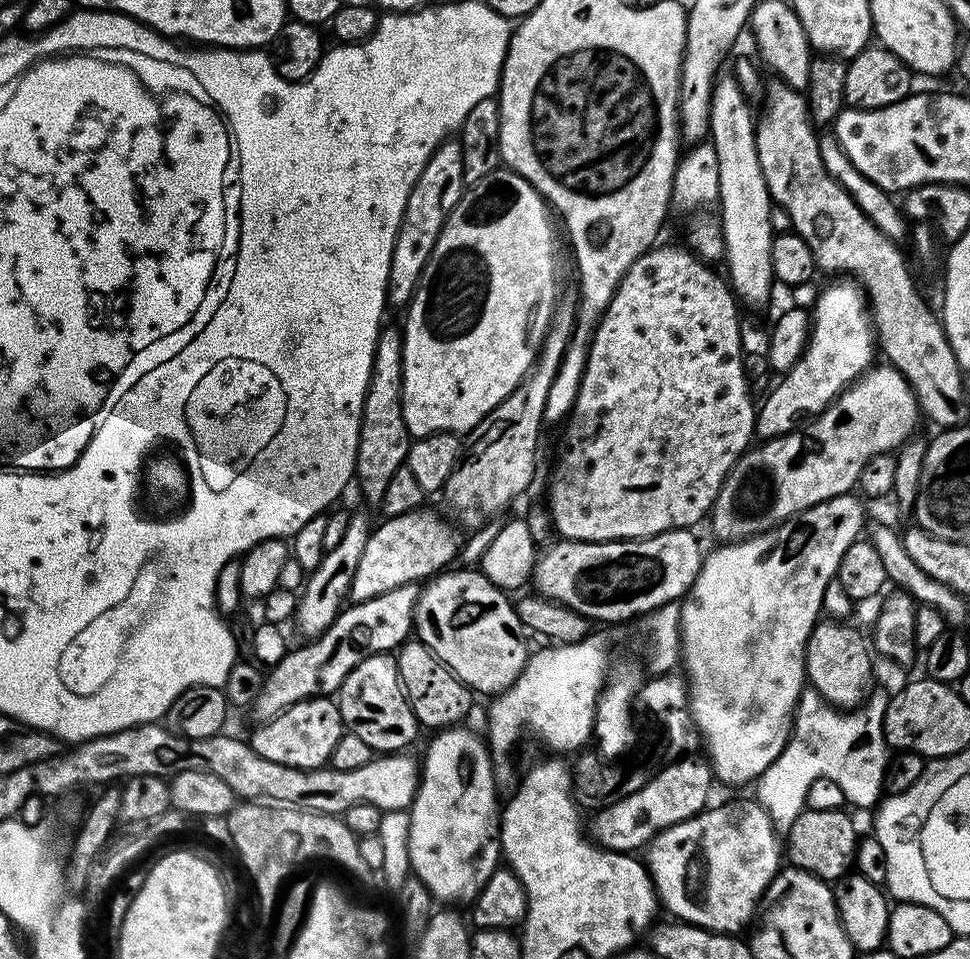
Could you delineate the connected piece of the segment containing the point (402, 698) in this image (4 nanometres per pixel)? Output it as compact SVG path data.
M379 652L358 662L358 666L354 666L354 670L350 670L342 682L338 703L345 729L362 738L373 753L399 753L407 749L404 747L415 738L418 731L416 715L404 692L395 655Z

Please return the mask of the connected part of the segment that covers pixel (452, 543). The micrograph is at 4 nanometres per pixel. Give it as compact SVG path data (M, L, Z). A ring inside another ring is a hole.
M424 511L387 517L383 521L385 524L376 524L371 529L371 536L353 576L350 593L353 601L374 600L401 588L403 584L427 581L447 569L452 559L457 559L462 540L456 537L455 530L446 521L440 520L438 513Z

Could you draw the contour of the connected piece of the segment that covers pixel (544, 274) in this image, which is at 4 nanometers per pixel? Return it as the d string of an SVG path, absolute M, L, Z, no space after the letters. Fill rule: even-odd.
M496 170L485 176L479 183L473 183L460 197L460 201L452 208L444 229L440 231L438 242L433 246L420 282L416 285L410 303L407 305L408 317L402 323L402 339L404 342L404 358L402 361L402 387L400 405L404 411L404 421L413 437L430 436L437 432L465 434L484 415L495 413L496 407L517 388L534 363L534 348L528 345L528 331L532 328L532 311L536 308L537 337L543 338L548 333L553 311L557 307L556 300L556 236L552 233L552 220L548 217L549 205L543 196L536 191L530 181L511 170Z

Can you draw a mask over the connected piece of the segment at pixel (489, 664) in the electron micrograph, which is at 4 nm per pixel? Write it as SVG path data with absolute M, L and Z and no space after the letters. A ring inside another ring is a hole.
M464 570L468 572L445 571L435 578L429 579L426 586L421 587L416 597L414 613L414 632L419 643L425 644L429 650L455 674L460 681L467 684L473 693L492 692L499 694L522 674L530 655L528 648L529 633L516 612L515 603L504 600L505 593L495 588L484 573L479 570Z

